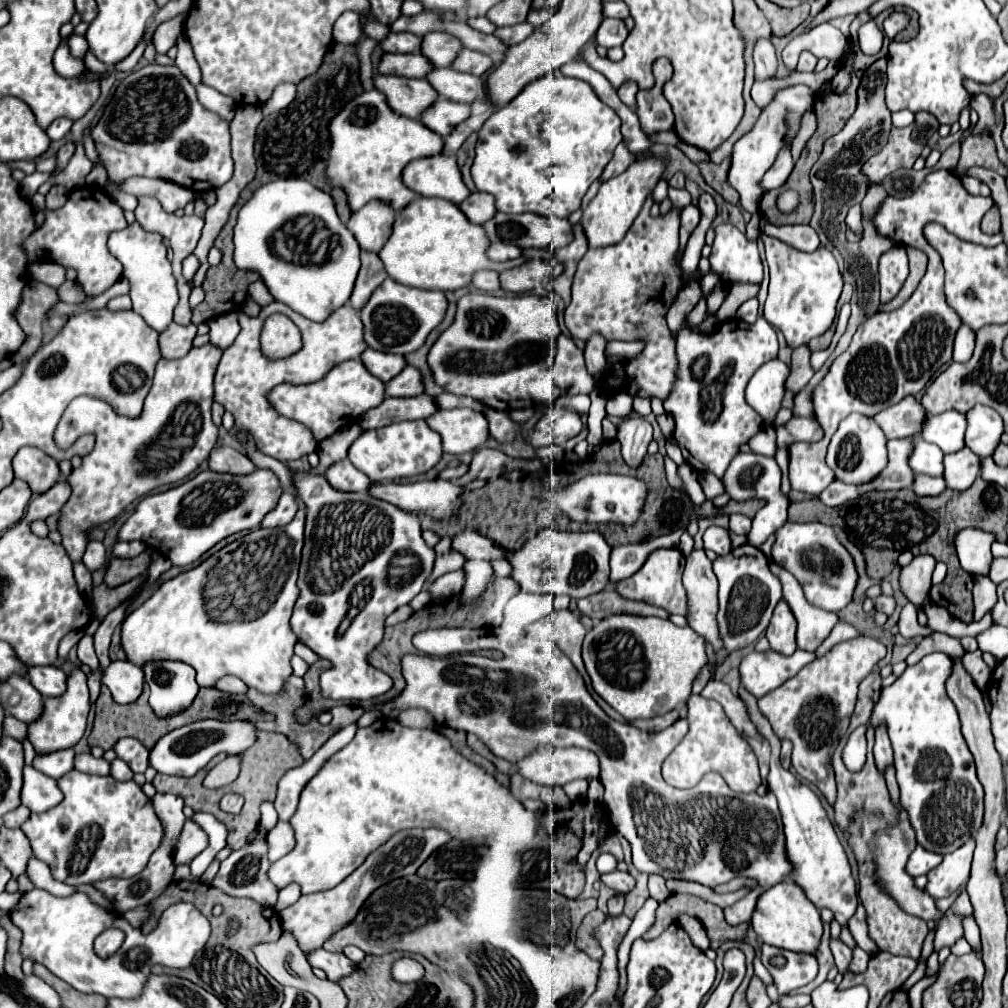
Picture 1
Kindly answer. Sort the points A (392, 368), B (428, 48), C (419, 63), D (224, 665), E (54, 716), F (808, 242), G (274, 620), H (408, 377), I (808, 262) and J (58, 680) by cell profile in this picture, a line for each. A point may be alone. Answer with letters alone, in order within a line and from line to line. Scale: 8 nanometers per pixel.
A
B
C
D G
E
F
H
I
J

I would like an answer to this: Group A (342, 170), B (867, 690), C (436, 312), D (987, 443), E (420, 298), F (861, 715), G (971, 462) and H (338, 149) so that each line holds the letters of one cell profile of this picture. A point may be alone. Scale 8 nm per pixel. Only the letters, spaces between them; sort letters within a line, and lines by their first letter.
A H
B F
C E
D
G

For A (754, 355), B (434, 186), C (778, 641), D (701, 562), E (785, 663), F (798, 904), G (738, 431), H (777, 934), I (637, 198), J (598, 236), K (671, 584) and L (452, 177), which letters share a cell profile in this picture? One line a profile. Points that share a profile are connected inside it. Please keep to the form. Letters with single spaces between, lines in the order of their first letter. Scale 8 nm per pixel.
A G
B L
C
D
E
F H
I J
K

